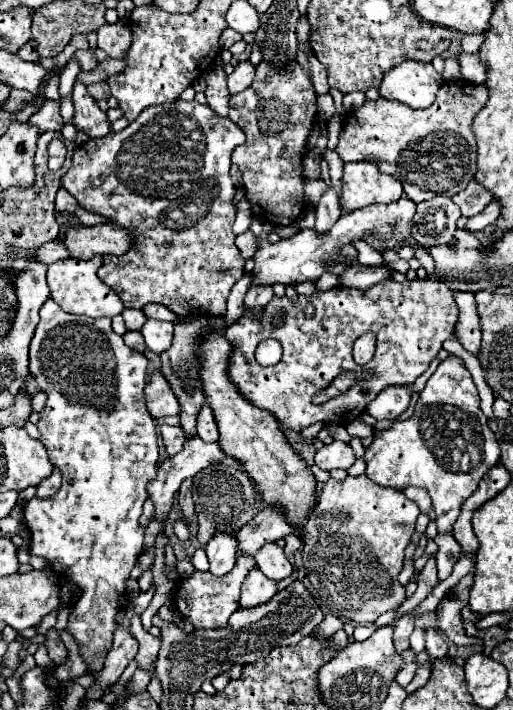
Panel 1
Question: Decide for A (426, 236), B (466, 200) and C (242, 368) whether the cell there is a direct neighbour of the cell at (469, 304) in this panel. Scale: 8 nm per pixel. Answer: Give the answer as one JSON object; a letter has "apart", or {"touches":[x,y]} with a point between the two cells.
{"A":"apart","B":"apart","C":{"touches":[458,311]}}

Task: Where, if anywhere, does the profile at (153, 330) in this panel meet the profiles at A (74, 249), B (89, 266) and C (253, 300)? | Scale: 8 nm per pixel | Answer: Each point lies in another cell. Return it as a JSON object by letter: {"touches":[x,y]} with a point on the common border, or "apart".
{"A":"apart","B":"apart","C":"apart"}

